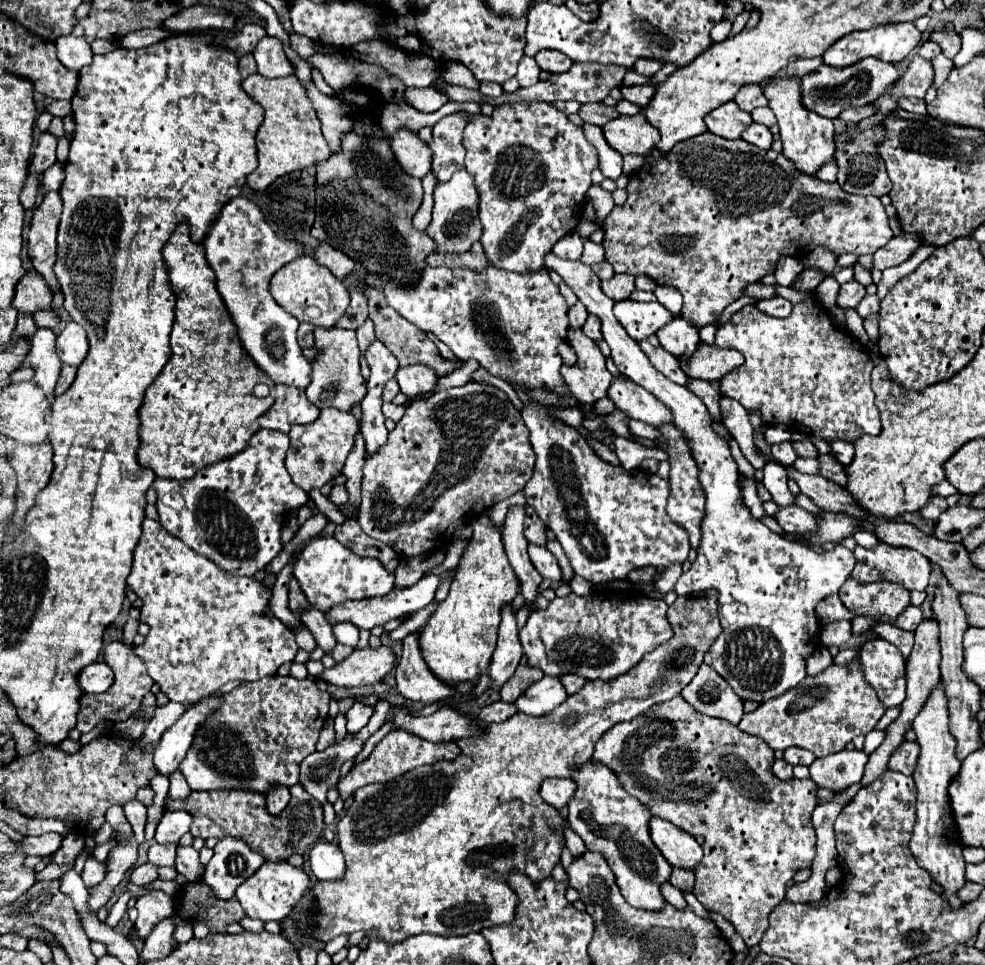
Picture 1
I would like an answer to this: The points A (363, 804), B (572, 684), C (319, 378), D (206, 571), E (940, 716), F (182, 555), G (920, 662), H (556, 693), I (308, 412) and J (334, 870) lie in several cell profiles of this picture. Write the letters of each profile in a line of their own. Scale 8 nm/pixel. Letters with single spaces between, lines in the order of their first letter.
A
B
C
D F
E
G
H
I
J

